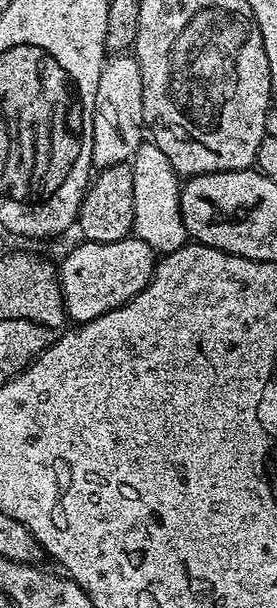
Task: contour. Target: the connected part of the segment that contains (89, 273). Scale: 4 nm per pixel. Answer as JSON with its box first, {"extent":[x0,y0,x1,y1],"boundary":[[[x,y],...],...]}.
{"extent":[60,235,156,322],"boundary":[[[135,235],[112,243],[83,240],[60,261],[60,280],[66,316],[71,322],[91,321],[128,303],[154,277],[156,252]]]}

